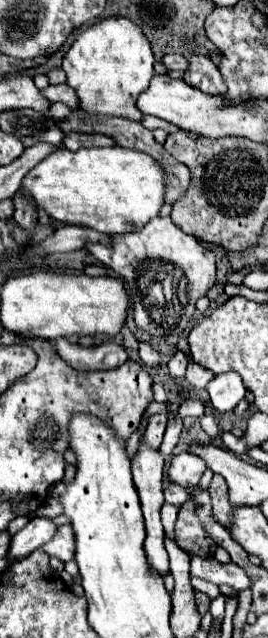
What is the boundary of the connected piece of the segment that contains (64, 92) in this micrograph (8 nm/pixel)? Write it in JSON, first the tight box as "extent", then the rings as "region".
{"extent":[43,84,79,110],"region":[[[57,84],[57,86],[49,86],[47,90],[43,90],[45,98],[49,98],[49,102],[65,102],[71,110],[79,108],[79,102],[75,98],[75,90],[69,88],[67,84]]]}

